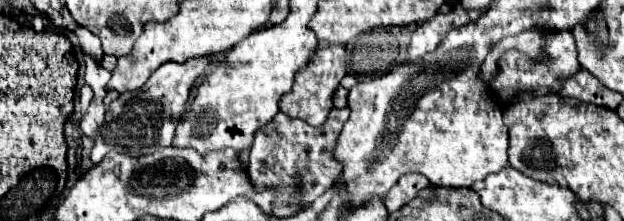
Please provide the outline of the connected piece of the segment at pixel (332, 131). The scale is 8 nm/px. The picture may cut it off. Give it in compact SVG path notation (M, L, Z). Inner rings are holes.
M333 109L323 127L311 127L305 121L293 119L279 111L265 127L257 129L249 153L249 177L253 177L257 189L267 183L289 185L289 181L293 181L293 173L301 173L301 177L305 177L305 205L311 205L327 187L337 181L337 177L341 177L343 165L333 157L333 153L347 119L349 109Z

